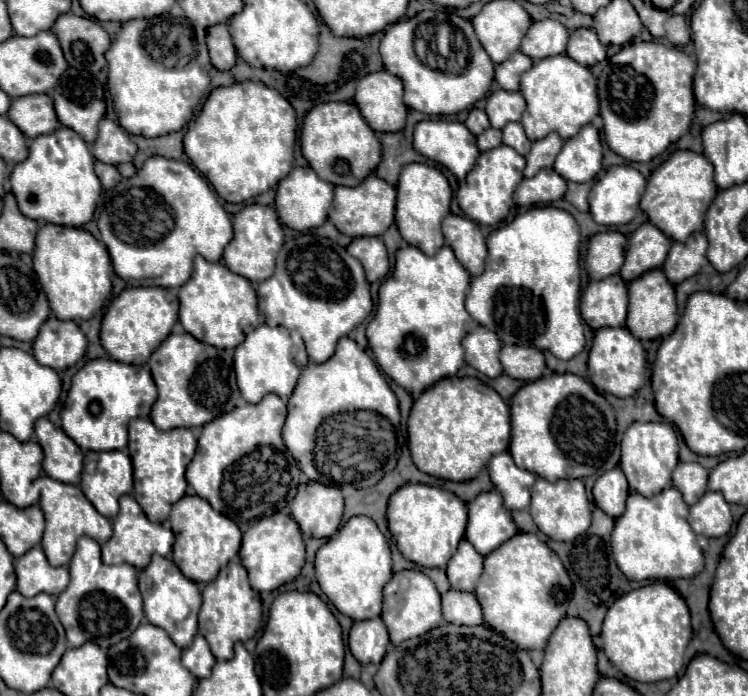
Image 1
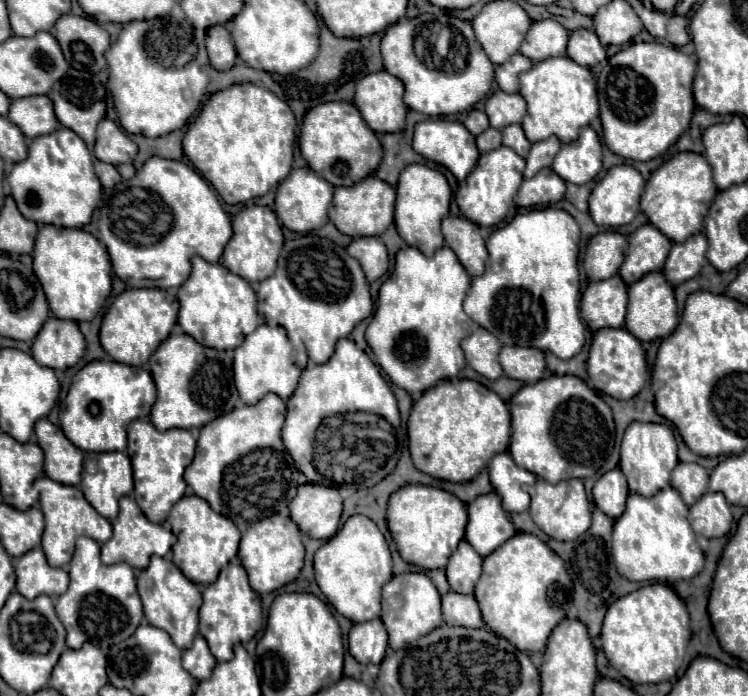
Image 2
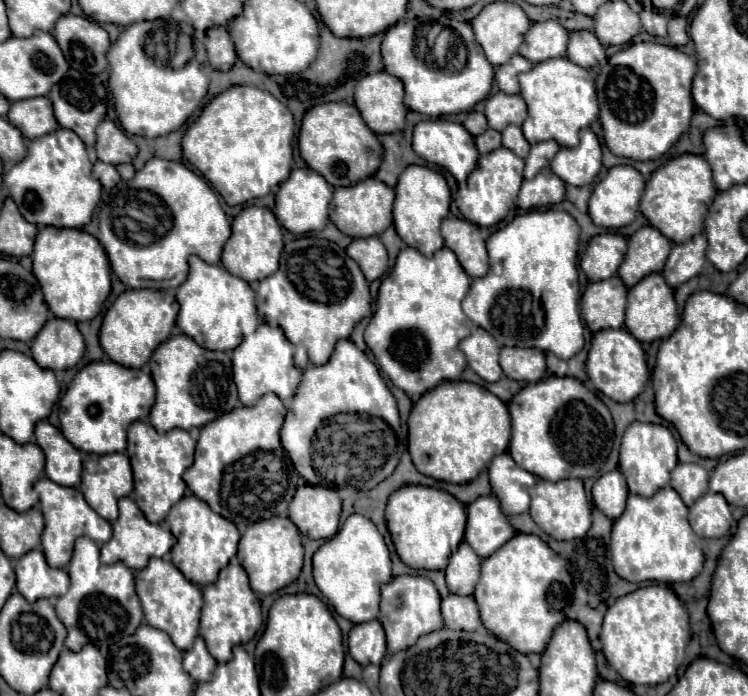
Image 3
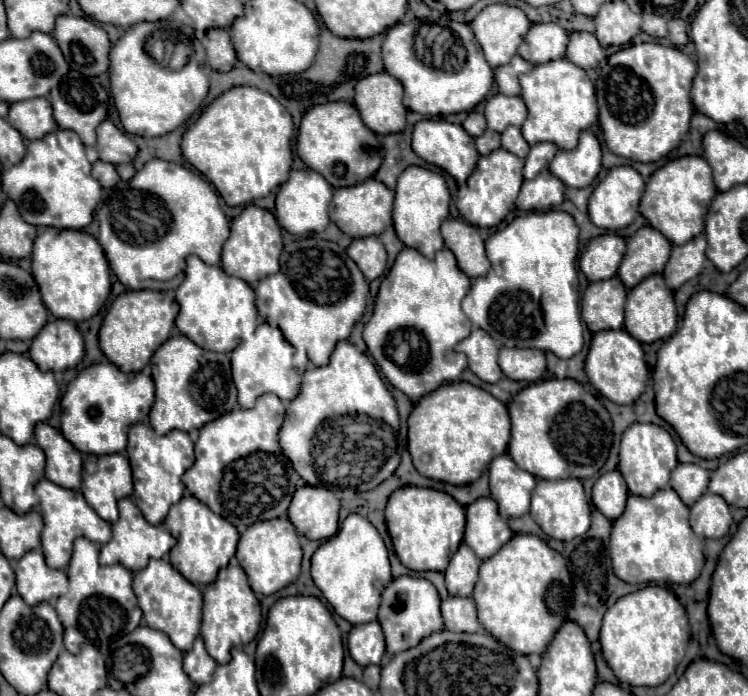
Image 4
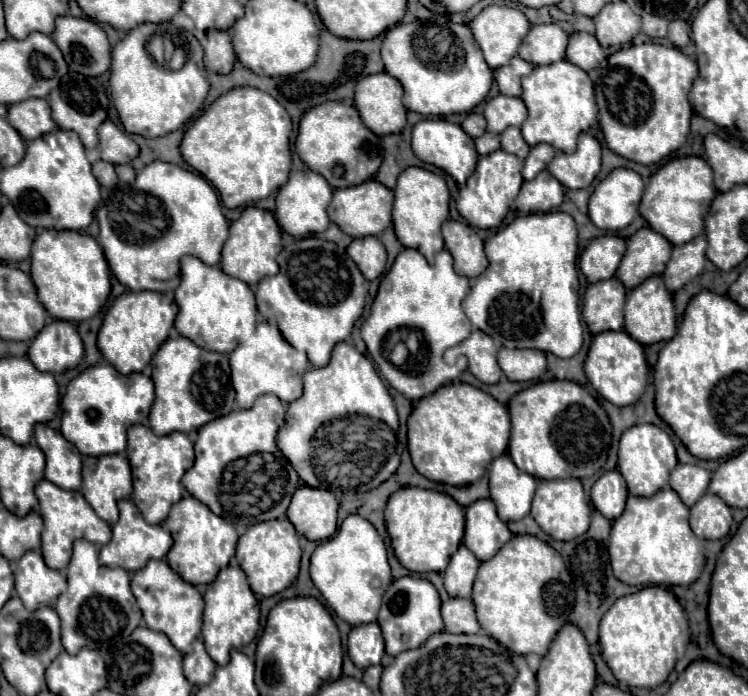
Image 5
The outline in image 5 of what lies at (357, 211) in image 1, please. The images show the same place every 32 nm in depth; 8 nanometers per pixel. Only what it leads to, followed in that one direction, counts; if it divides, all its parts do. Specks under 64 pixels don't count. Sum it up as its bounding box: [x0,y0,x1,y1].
[328,178,394,238]

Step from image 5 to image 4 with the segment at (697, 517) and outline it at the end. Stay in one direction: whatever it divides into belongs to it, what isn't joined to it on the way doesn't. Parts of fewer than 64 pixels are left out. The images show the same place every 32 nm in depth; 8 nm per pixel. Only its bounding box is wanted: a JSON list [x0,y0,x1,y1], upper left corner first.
[690,492,732,538]

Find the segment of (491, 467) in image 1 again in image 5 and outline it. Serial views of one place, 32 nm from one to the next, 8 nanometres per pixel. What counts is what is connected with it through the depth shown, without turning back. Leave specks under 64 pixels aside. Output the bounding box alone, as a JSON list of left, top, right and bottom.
[490,454,536,520]

